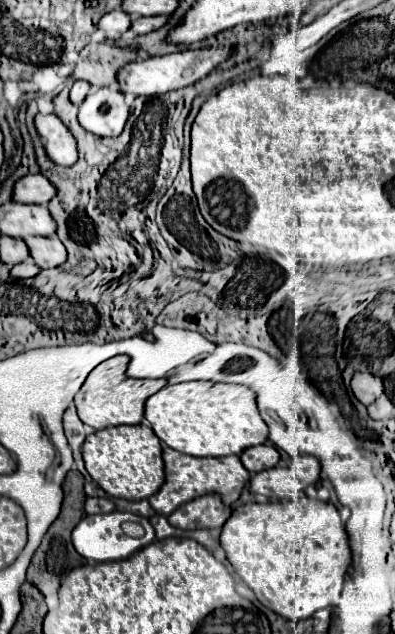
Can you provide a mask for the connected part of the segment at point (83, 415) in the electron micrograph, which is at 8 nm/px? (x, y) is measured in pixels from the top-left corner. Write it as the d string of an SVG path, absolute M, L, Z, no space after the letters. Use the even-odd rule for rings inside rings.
M115 355L103 363L99 363L89 377L85 379L83 387L75 395L75 405L79 411L79 419L85 425L91 425L95 429L111 427L111 425L135 425L145 419L145 401L155 395L159 389L167 385L165 379L133 379L127 377L127 355Z

